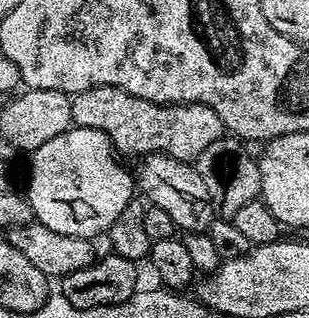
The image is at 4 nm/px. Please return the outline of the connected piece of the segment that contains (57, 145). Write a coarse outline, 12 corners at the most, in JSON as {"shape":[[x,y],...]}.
{"shape":[[75,126],[29,157],[35,221],[95,238],[136,196],[108,134]]}

